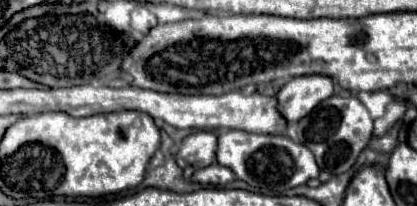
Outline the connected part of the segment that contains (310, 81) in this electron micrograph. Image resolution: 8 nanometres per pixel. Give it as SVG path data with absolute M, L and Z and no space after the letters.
M301 76L289 80L279 92L279 114L287 124L299 122L305 118L321 100L329 98L335 92L331 78L321 76Z

